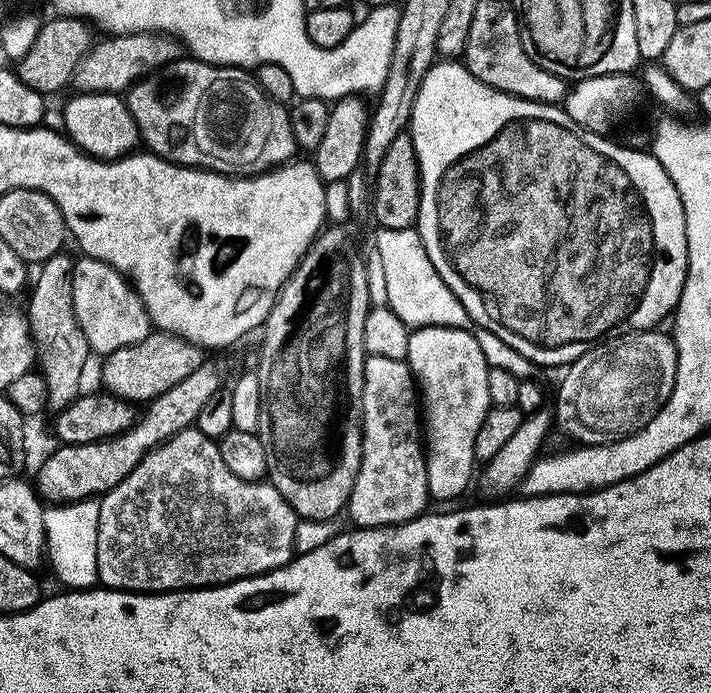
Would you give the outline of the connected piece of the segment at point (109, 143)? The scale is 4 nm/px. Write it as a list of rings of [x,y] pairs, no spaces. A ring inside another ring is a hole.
[[[76,92],[64,104],[64,128],[69,140],[95,160],[121,160],[141,143],[125,97],[114,92]]]

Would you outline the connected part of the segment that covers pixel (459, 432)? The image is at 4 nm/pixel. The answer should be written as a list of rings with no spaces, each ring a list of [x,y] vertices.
[[[417,327],[408,337],[406,363],[418,385],[422,397],[422,440],[426,445],[426,474],[428,495],[433,501],[454,500],[474,480],[472,467],[478,464],[474,454],[474,438],[478,438],[478,426],[493,407],[487,385],[489,365],[483,356],[482,346],[471,331],[462,328]]]

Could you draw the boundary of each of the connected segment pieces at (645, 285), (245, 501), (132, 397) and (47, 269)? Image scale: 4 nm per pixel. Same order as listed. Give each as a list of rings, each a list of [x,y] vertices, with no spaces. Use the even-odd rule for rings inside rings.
[[[460,62],[433,63],[422,78],[412,107],[410,135],[420,169],[420,209],[414,228],[419,232],[426,254],[442,282],[457,296],[477,329],[496,335],[506,346],[512,347],[518,355],[524,356],[536,366],[567,366],[614,336],[655,329],[659,320],[664,320],[667,316],[669,319],[675,313],[688,273],[686,218],[682,198],[674,182],[666,174],[662,162],[658,162],[651,151],[641,150],[636,146],[623,148],[608,140],[612,138],[607,135],[592,132],[574,122],[574,118],[570,118],[563,107],[541,104],[539,100],[523,100],[520,96],[500,92],[474,78],[474,74],[470,74]]]
[[[194,426],[182,430],[178,434],[171,436],[167,442],[160,444],[154,450],[118,482],[109,492],[105,492],[100,500],[100,513],[98,514],[98,546],[96,547],[96,579],[105,588],[114,588],[117,592],[183,592],[190,588],[217,588],[219,584],[233,584],[235,580],[245,580],[251,576],[261,576],[267,572],[272,572],[276,568],[283,568],[294,559],[296,543],[294,534],[296,533],[297,515],[278,494],[278,490],[271,482],[261,482],[258,480],[243,480],[222,462],[220,445],[217,441],[211,440],[206,434],[202,434]]]
[[[153,330],[146,338],[142,338],[142,342],[122,346],[122,350],[107,353],[103,360],[100,376],[104,379],[103,387],[111,395],[129,402],[147,402],[166,394],[170,386],[178,386],[182,378],[190,378],[190,374],[194,374],[194,370],[205,363],[206,356],[198,344],[191,344],[169,332]]]
[[[62,250],[39,265],[37,272],[40,273],[37,276],[35,273],[34,283],[30,288],[32,297],[28,300],[28,308],[26,307],[28,325],[32,330],[33,341],[42,349],[38,356],[38,371],[44,376],[46,390],[48,391],[48,408],[53,413],[60,412],[66,406],[70,406],[82,394],[80,383],[84,380],[84,367],[88,364],[88,356],[90,357],[86,334],[82,334],[82,326],[78,326],[78,318],[74,314],[73,263],[73,257],[68,257],[67,251]]]

